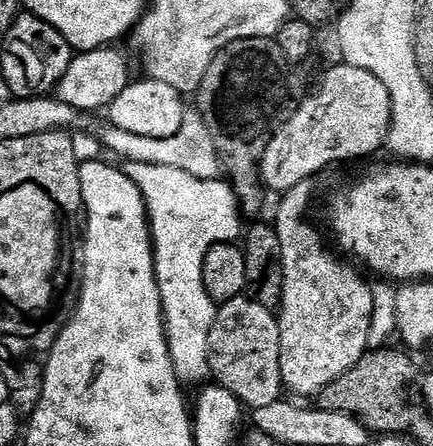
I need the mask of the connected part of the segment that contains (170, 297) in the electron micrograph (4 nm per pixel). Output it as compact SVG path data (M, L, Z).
M125 162L123 169L127 177L139 188L145 201L145 212L149 215L149 233L153 236L155 280L159 284L167 348L171 352L171 364L175 368L175 376L185 388L208 383L211 378L209 373L211 324L215 324L218 303L213 302L211 296L207 296L207 288L203 288L203 260L215 244L236 243L242 237L243 215L241 207L237 205L237 194L228 181L196 178L191 176L191 172L183 172L183 168Z

